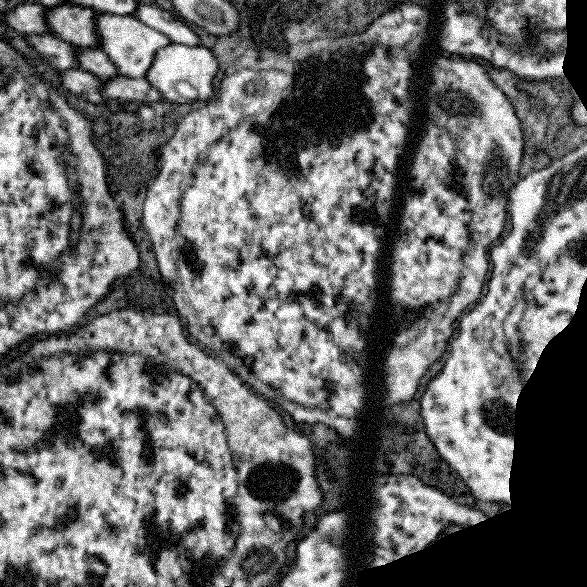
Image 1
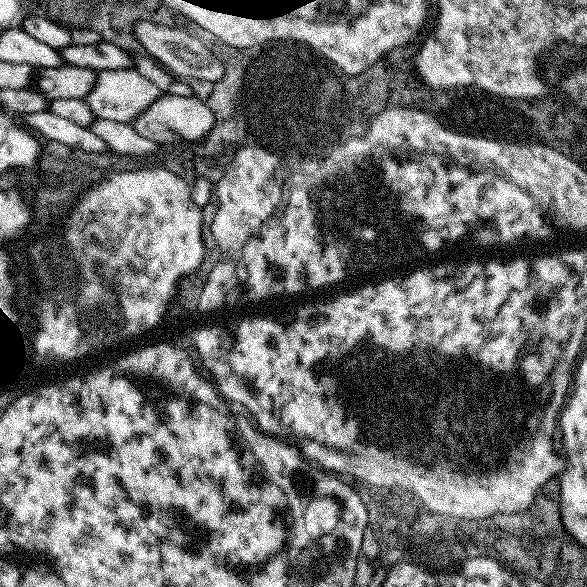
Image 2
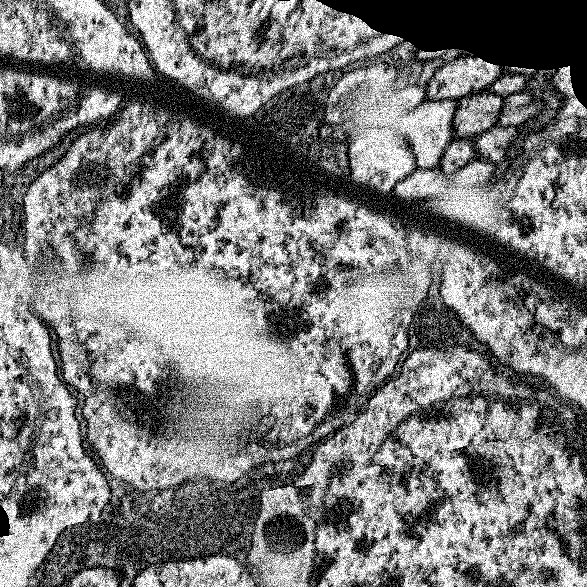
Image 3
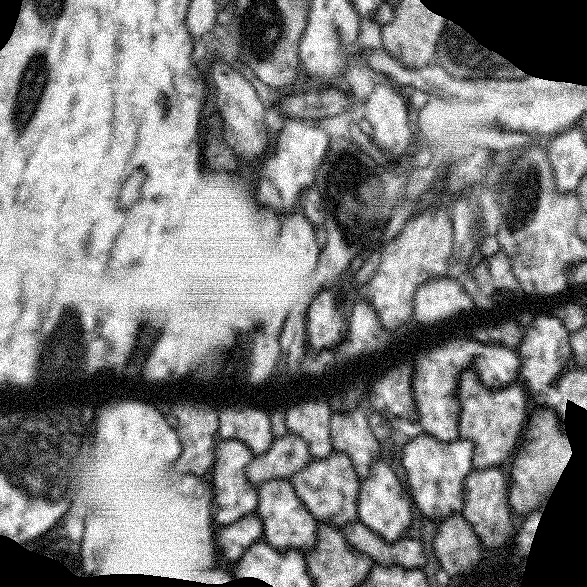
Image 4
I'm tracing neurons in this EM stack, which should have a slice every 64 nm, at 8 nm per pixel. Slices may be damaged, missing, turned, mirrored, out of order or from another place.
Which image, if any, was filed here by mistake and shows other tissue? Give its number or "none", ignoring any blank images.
4

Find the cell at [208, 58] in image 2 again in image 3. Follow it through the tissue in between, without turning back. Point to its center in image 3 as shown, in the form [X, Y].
[356, 91]

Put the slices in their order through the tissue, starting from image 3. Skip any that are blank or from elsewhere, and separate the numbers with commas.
3, 1, 2

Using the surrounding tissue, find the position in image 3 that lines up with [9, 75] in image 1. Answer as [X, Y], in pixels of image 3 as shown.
[553, 162]

